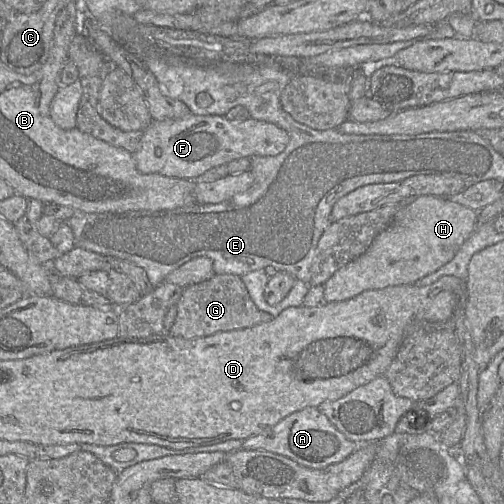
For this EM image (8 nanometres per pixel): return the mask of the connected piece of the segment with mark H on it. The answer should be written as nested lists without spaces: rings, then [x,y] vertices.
[[[423,195],[411,198],[361,256],[341,267],[323,284],[325,299],[328,303],[339,302],[365,290],[414,284],[453,259],[474,232],[477,213],[447,197]]]

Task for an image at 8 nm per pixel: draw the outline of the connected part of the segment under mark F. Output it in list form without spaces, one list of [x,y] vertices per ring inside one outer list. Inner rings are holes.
[[[199,116],[152,121],[143,131],[139,147],[133,154],[137,170],[142,174],[161,174],[167,177],[195,181],[211,168],[254,156],[276,156],[289,143],[288,133],[275,124],[248,118],[230,121],[225,116]]]

